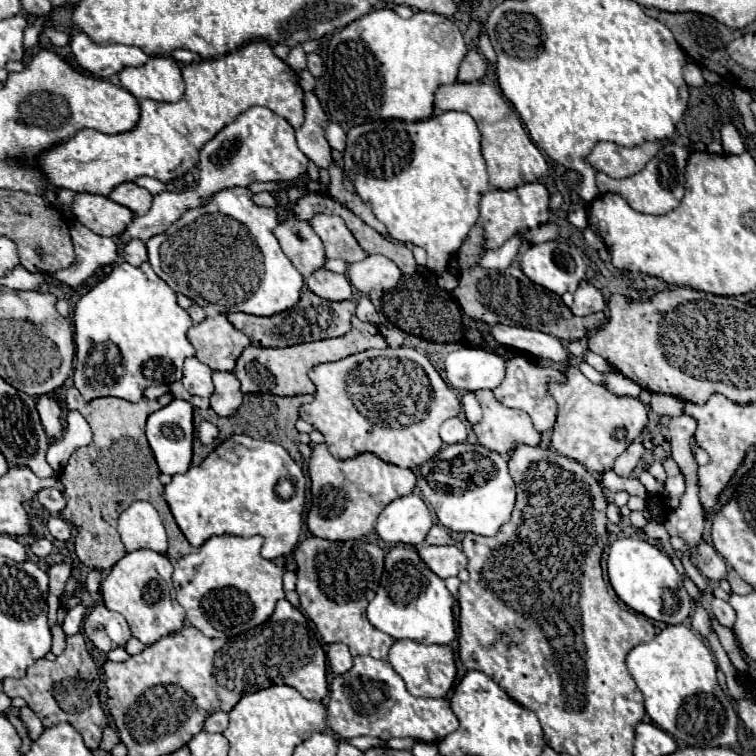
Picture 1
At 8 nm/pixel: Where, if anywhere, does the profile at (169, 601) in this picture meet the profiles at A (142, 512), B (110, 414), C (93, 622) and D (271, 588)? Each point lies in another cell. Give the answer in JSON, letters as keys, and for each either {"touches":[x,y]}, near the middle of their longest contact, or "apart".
{"A":{"touches":[146,548]},"B":{"touches":[116,562]},"C":{"touches":[120,614]},"D":{"touches":[175,595]}}

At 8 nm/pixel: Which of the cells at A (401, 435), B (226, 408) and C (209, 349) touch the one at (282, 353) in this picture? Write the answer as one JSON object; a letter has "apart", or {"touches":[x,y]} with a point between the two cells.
{"A":{"touches":[338,360]},"B":{"touches":[238,380]},"C":{"touches":[239,356]}}

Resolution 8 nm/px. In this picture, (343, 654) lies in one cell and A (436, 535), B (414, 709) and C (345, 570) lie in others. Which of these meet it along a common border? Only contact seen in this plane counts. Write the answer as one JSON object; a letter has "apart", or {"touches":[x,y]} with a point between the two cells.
{"A":"apart","B":{"touches":[347,670]},"C":{"touches":[344,644]}}

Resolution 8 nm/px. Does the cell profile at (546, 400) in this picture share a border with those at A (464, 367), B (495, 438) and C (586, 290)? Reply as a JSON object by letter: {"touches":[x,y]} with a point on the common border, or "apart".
{"A":{"touches":[504,375]},"B":{"touches":[520,410]},"C":"apart"}

